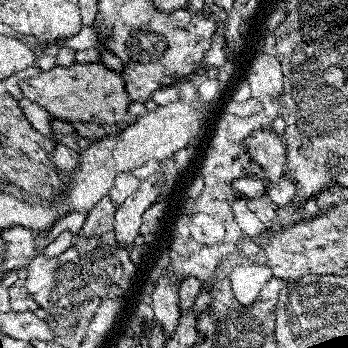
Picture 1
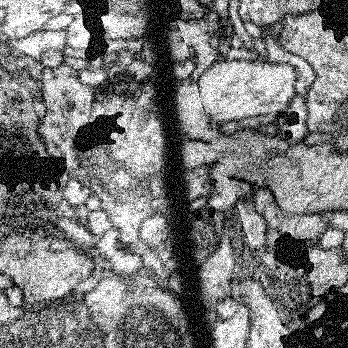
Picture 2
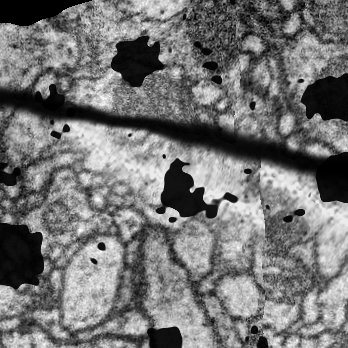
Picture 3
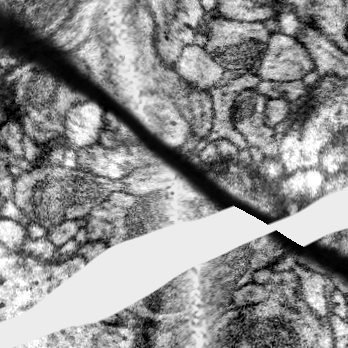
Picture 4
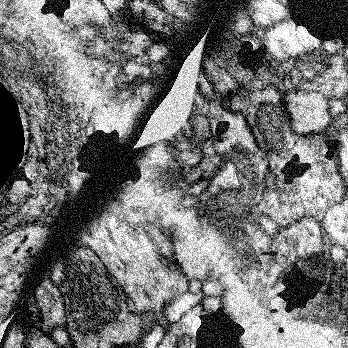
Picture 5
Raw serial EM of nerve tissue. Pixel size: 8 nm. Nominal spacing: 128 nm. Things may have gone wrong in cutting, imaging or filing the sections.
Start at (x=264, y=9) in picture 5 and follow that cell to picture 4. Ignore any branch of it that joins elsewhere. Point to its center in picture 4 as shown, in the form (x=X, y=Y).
(x=294, y=91)

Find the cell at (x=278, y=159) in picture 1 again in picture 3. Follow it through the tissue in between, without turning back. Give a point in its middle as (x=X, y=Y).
(x=205, y=92)

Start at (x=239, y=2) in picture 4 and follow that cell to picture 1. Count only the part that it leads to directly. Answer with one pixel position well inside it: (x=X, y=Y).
(x=21, y=249)

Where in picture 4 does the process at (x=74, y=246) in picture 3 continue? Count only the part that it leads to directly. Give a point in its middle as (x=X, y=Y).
(x=81, y=128)

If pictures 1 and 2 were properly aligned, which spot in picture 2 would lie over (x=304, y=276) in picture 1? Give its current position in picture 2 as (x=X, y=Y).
(x=57, y=294)

